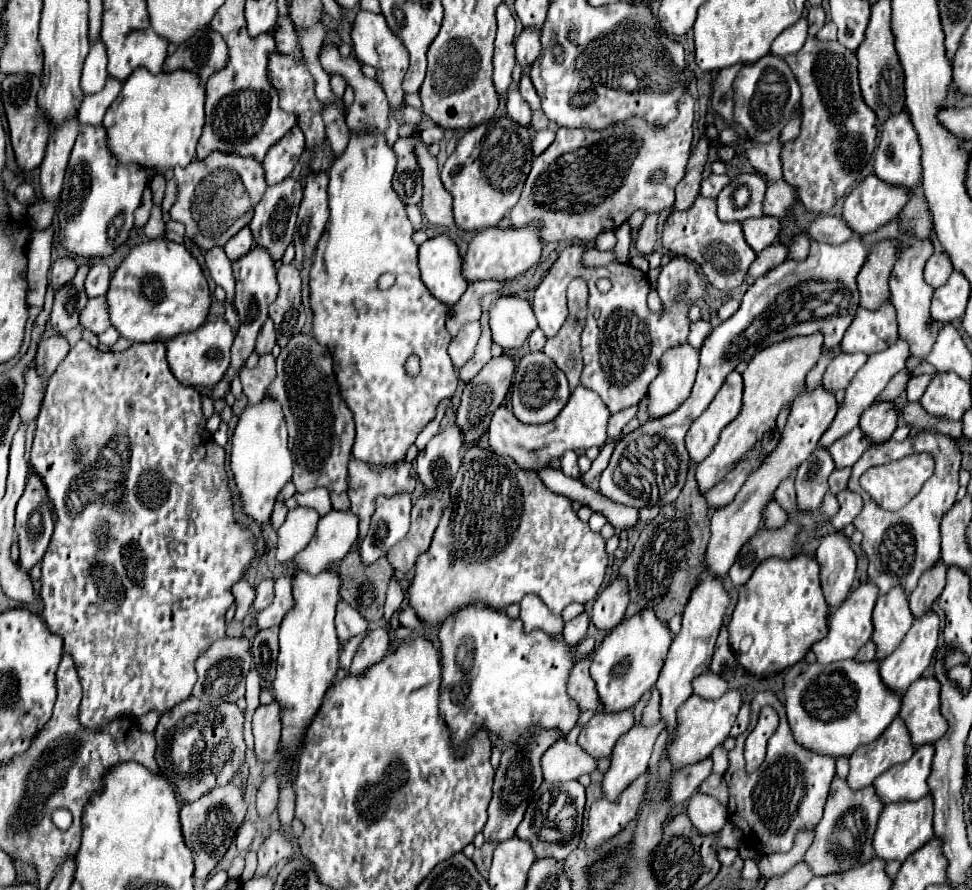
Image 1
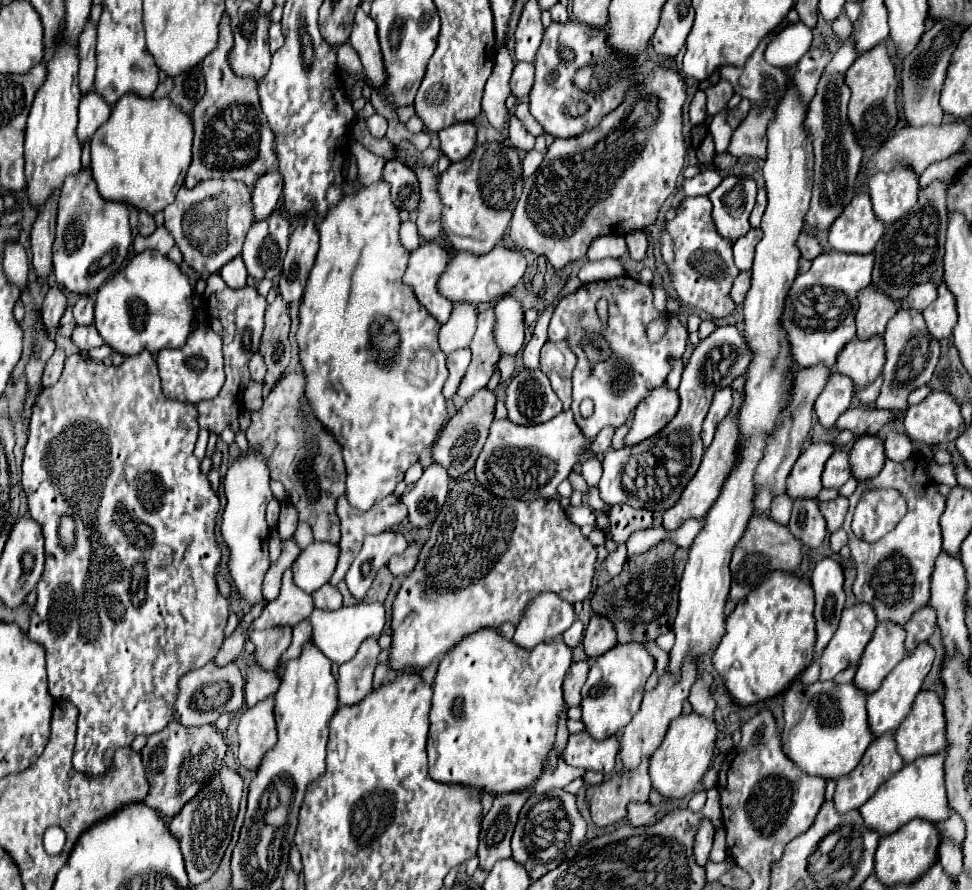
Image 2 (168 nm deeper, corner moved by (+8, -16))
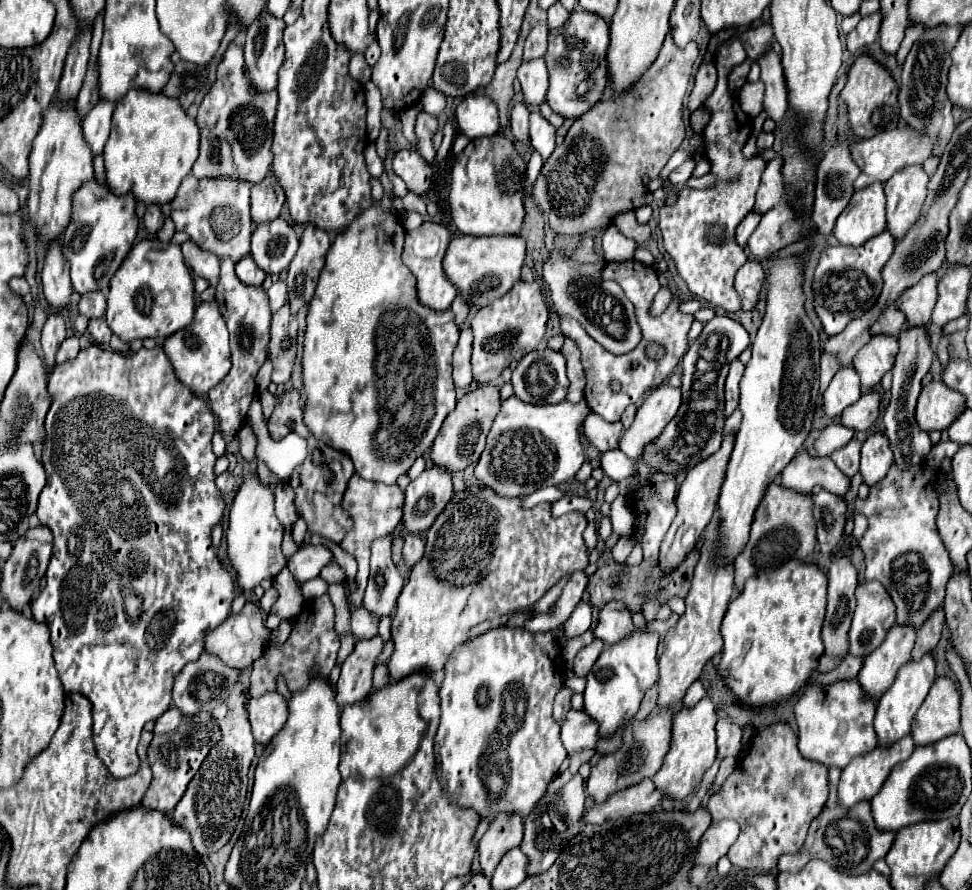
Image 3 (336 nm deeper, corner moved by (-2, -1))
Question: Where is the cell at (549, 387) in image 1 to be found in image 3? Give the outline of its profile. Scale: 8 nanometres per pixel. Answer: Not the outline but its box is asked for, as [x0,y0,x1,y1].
[511,349,569,403]

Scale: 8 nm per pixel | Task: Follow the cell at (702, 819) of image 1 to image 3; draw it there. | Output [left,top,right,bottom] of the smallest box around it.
[695,821,739,867]

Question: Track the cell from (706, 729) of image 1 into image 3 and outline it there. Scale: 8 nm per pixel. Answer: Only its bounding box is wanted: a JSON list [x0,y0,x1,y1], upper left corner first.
[653,697,717,801]

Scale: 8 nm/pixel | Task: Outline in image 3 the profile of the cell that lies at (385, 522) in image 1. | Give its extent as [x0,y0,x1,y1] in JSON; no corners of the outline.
[363,535,405,619]

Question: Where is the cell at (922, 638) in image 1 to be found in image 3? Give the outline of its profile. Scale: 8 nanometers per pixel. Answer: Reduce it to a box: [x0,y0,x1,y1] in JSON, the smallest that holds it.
[875,655,935,747]

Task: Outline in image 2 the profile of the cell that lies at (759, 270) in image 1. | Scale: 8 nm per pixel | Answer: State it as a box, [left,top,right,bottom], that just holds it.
[731,272,751,304]

